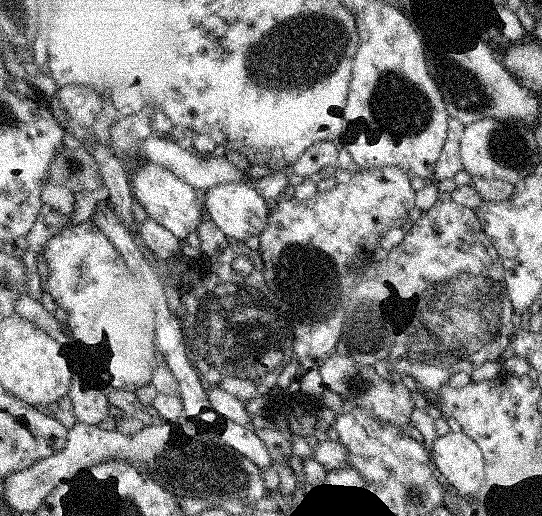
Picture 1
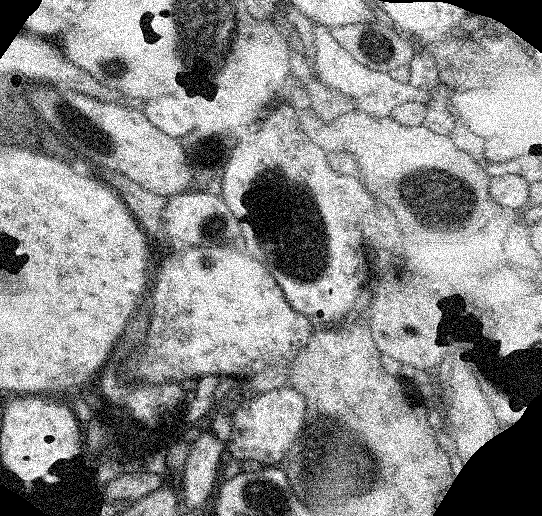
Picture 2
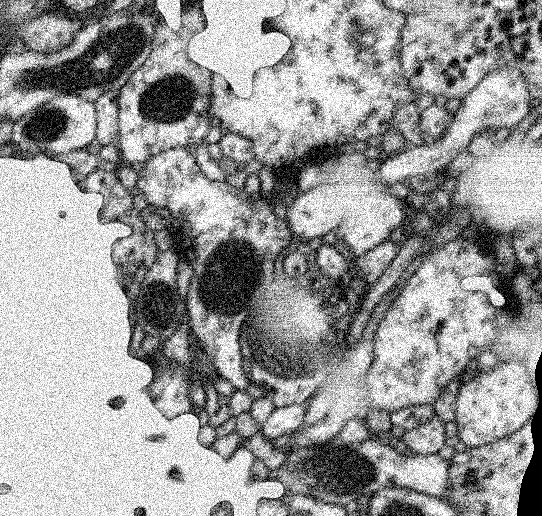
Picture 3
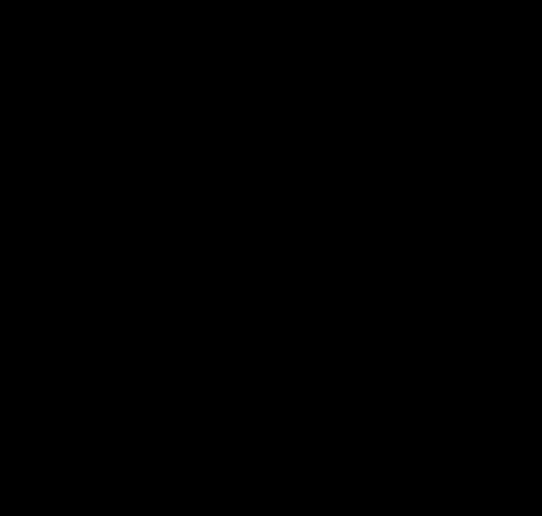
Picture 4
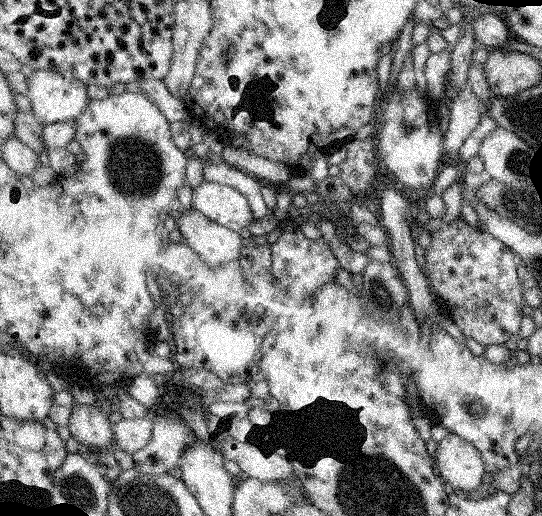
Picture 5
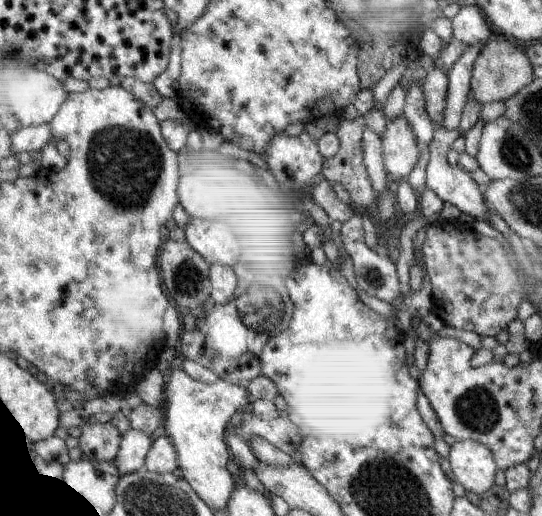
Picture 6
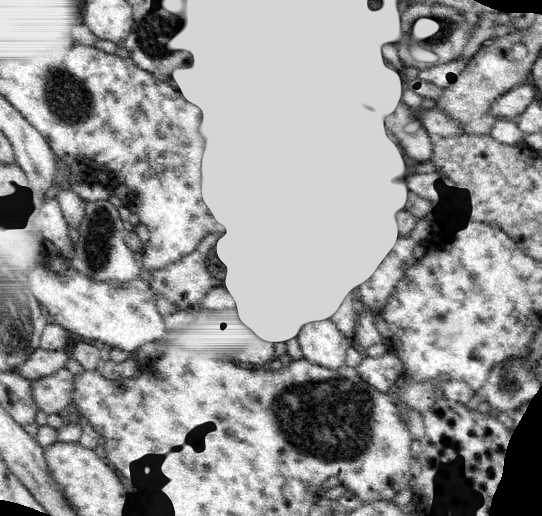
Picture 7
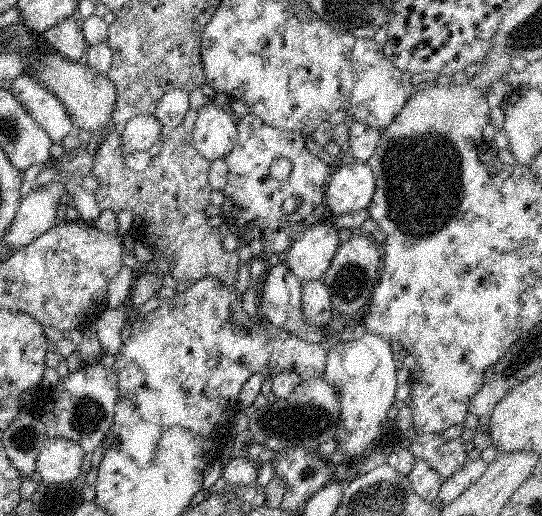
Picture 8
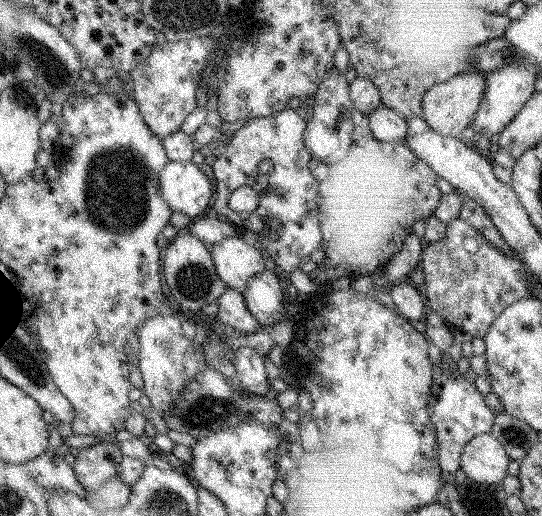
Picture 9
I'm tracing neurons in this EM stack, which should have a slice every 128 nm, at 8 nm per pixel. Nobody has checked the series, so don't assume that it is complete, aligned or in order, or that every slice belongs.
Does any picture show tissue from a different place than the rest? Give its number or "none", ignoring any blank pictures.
2

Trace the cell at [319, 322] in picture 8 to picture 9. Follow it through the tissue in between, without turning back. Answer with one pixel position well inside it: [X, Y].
[232, 310]

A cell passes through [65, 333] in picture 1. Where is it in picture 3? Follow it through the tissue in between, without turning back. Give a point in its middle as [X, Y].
[512, 344]

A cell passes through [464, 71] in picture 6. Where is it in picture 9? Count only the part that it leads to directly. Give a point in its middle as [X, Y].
[479, 27]

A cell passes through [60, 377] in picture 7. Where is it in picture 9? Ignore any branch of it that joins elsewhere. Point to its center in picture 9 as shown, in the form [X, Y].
[96, 464]

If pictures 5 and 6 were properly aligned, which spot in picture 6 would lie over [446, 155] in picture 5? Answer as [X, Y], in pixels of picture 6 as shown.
[437, 151]

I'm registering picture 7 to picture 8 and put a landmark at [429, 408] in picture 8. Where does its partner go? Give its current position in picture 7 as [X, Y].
[94, 386]

